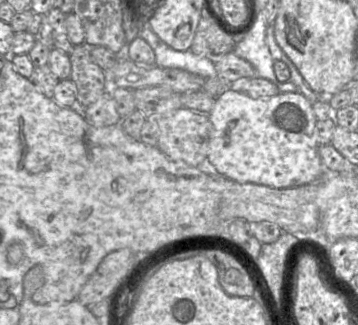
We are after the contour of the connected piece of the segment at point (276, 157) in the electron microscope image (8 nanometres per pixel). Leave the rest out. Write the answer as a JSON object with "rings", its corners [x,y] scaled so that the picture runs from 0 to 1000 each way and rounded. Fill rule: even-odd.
{"rings":[[[631,274],[601,302],[581,351],[587,440],[578,492],[606,529],[670,566],[765,582],[877,563],[905,535],[866,311],[835,280],[782,283],[754,302],[707,302]]]}

